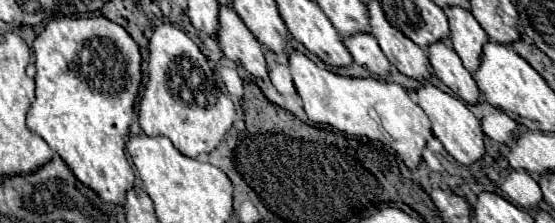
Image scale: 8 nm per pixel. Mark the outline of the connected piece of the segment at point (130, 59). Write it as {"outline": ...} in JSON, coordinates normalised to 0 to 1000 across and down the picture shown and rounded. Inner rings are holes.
{"outline":[[[110,81],[92,90],[77,143],[59,188],[63,224],[63,466],[49,502],[49,574],[74,610],[92,673],[99,673],[114,726],[124,744],[132,789],[164,843],[186,906],[222,924],[225,861],[243,816],[243,771],[225,700],[225,637],[232,610],[232,565],[240,547],[243,448],[254,395],[254,233],[247,188],[232,161],[232,143],[186,81]],[[164,179],[178,179],[186,206],[186,242],[157,242]]]}

